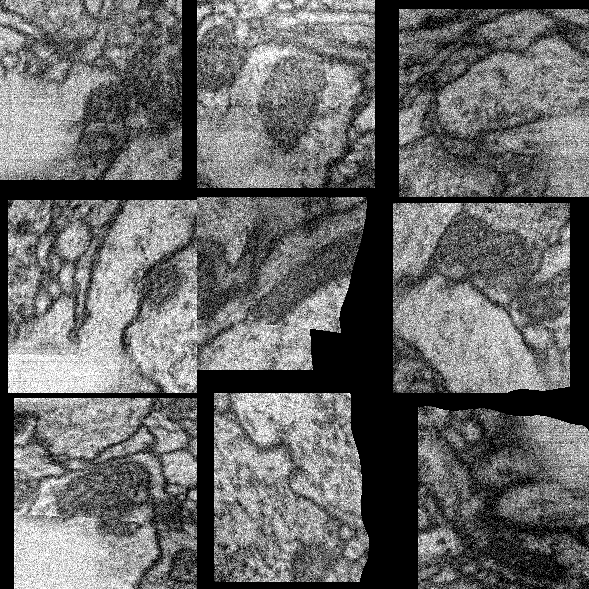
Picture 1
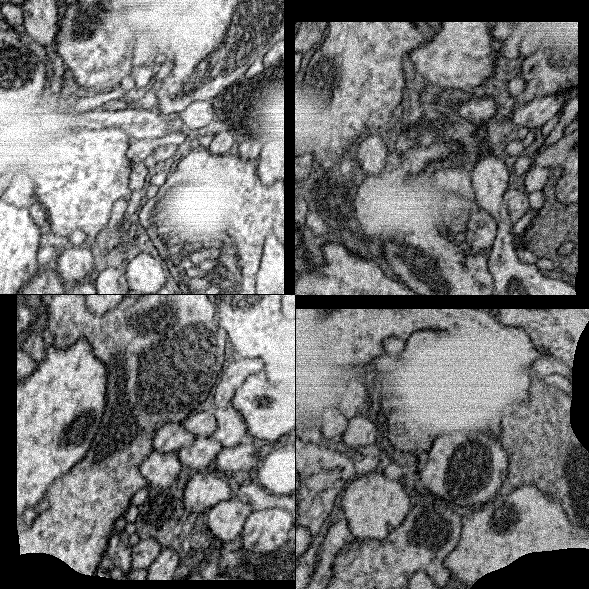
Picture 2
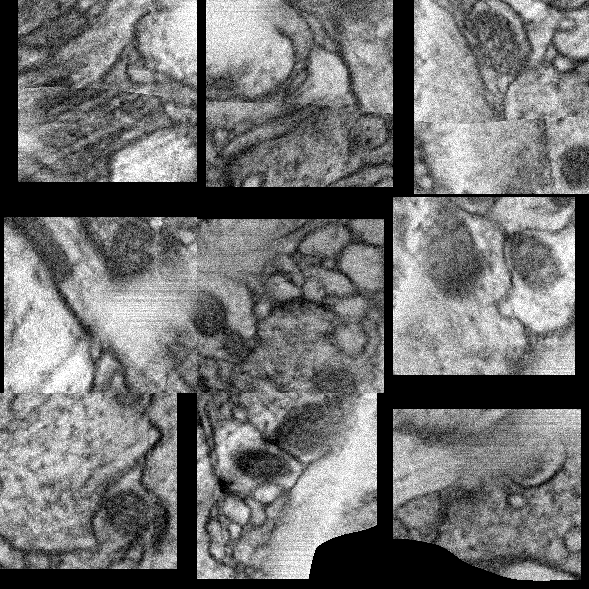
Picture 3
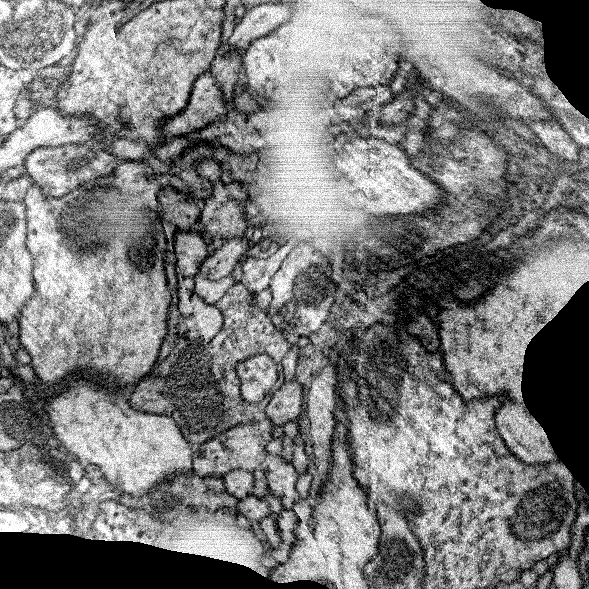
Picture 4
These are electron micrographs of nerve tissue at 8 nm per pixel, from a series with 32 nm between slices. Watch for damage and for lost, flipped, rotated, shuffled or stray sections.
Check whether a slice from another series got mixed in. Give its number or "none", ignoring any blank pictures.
2

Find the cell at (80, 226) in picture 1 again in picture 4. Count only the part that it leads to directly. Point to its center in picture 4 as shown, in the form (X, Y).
(286, 404)

